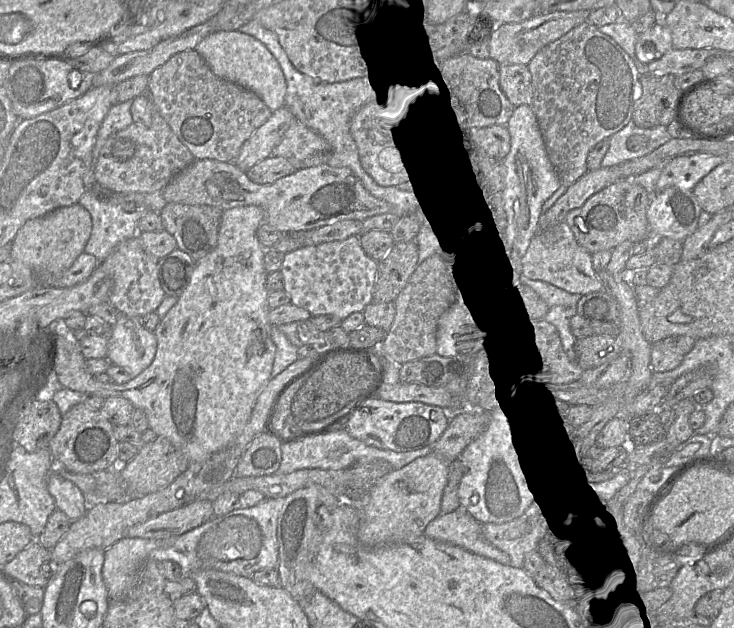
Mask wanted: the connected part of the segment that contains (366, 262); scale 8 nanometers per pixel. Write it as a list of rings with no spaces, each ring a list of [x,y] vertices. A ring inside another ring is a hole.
[[[350,236],[286,253],[280,272],[292,304],[308,310],[312,316],[334,314],[343,320],[354,312],[363,312],[373,302],[377,270],[378,262],[366,254],[359,236]]]

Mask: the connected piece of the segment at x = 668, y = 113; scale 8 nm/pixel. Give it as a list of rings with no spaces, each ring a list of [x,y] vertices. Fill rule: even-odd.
[[[647,73],[640,77],[642,89],[637,101],[634,101],[632,121],[640,128],[651,129],[658,126],[667,127],[673,120],[680,90],[675,85],[675,76],[671,74]]]

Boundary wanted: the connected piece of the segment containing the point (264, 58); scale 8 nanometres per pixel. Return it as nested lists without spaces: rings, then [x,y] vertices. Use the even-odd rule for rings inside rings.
[[[216,31],[206,36],[195,50],[217,77],[256,93],[272,111],[285,106],[284,73],[272,53],[255,37],[240,31]]]

